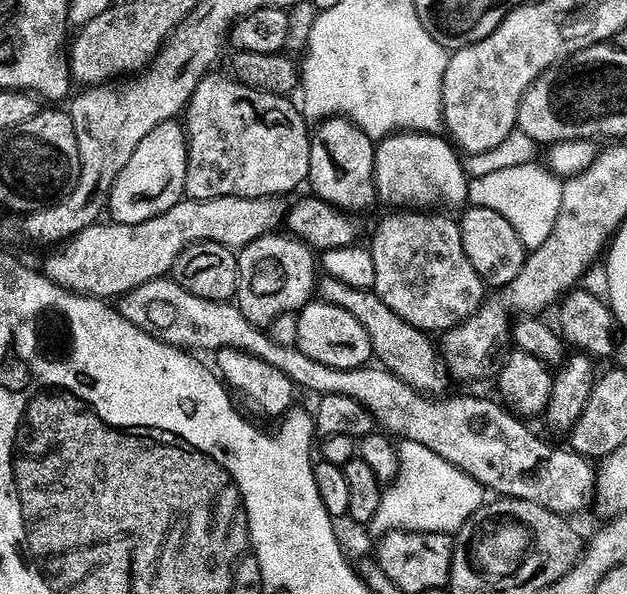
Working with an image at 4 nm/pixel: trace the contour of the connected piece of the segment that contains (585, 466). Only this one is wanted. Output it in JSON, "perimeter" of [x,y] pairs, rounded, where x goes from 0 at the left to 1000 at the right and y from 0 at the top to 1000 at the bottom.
{"perimeter":[[[262,466],[246,470],[188,505],[187,522],[219,554],[225,554],[233,564],[241,564],[271,584],[284,584],[300,594],[319,594],[332,591],[341,594],[359,588],[389,591],[429,614],[435,621],[448,621],[455,635],[461,635],[472,653],[498,658],[502,668],[518,665],[542,665],[566,672],[571,678],[582,680],[598,700],[600,710],[609,719],[619,734],[636,742],[670,746],[678,749],[697,769],[716,776],[729,790],[735,790],[748,803],[754,803],[778,828],[791,827],[791,835],[805,840],[829,840],[844,843],[850,850],[863,850],[869,857],[896,867],[912,870],[922,860],[930,860],[936,852],[947,848],[952,840],[952,793],[944,774],[919,766],[909,756],[879,754],[866,739],[858,739],[837,714],[828,705],[820,705],[802,685],[781,678],[777,672],[719,672],[711,675],[689,675],[662,658],[646,641],[640,641],[625,625],[619,625],[609,614],[587,614],[545,625],[512,614],[509,608],[499,608],[475,582],[456,584],[432,571],[431,562],[418,551],[407,551],[389,530],[381,525],[380,515],[368,510],[341,510],[327,507],[281,476],[278,468]]]}

